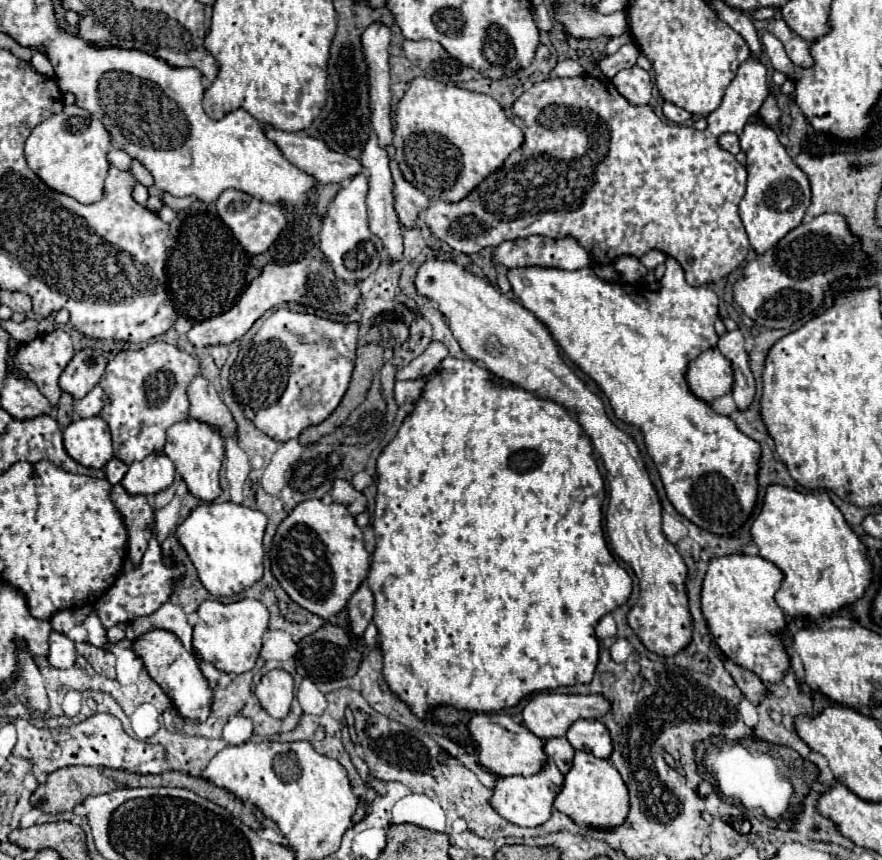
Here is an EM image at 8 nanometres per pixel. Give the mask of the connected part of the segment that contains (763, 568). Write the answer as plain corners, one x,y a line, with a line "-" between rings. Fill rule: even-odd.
735,553
735,555
711,559
705,579
703,579
703,589
701,589
701,611
707,619
707,625
709,625
709,631
715,639
715,643
725,653
725,657
729,657
737,665
753,671
755,675
759,675
765,685
781,681
785,669
789,667
789,657
787,657
787,653
781,645
781,637
779,637
779,631
783,631
785,623
787,623
785,613
775,603
775,593
777,593
779,585
781,585
781,571
771,561
767,561
759,555

